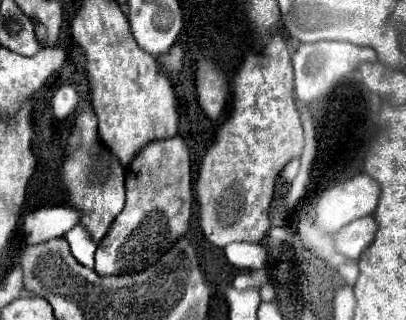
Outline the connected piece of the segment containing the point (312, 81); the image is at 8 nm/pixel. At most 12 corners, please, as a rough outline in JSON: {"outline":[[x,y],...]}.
{"outline":[[302,44],[294,54],[294,90],[322,100],[330,84],[374,62],[370,46]]}

